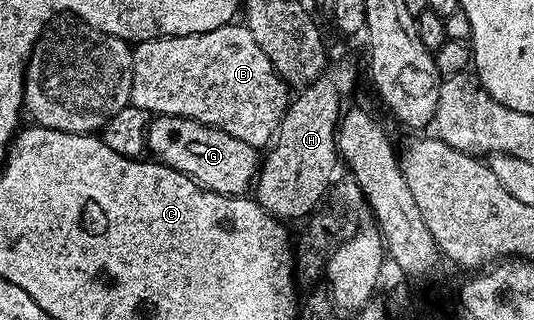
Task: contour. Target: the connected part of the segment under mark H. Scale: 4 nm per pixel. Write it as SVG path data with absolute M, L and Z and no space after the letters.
M350 61L327 64L322 74L301 90L286 107L274 140L260 161L256 178L256 200L273 217L302 217L318 205L330 185L334 168L339 168L338 122L342 119L346 96L358 81L358 69Z

